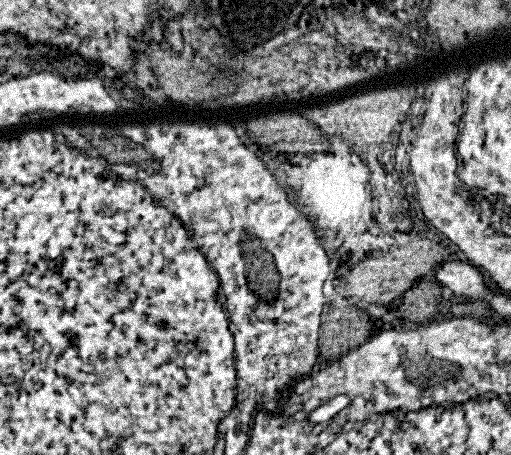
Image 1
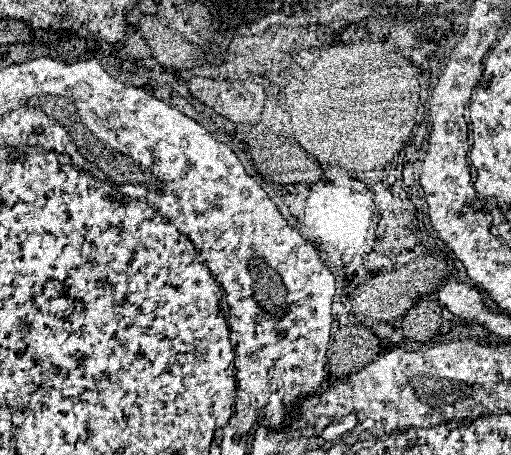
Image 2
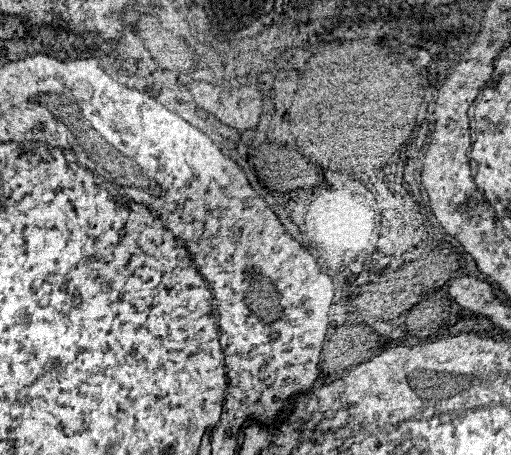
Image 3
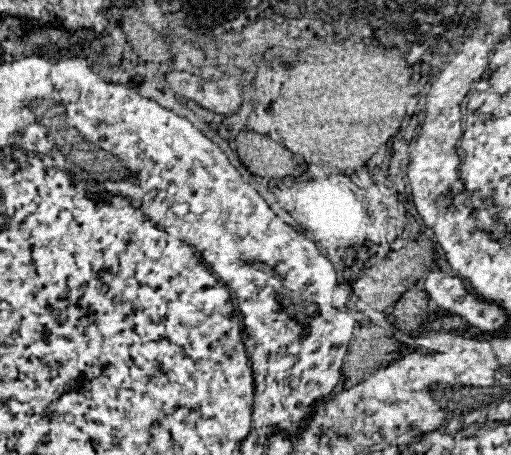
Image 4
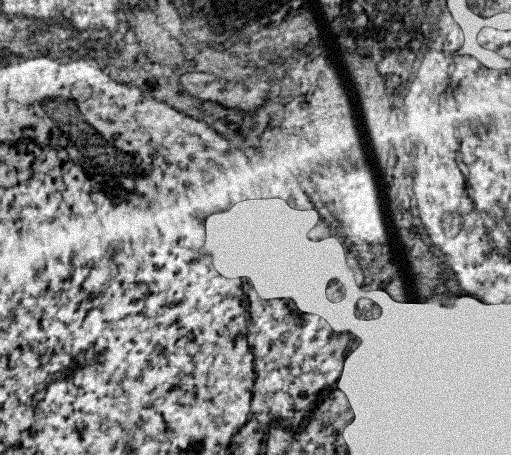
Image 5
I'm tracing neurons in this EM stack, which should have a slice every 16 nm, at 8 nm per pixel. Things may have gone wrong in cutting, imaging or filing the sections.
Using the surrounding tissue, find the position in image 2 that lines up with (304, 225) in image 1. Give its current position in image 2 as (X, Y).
(309, 249)

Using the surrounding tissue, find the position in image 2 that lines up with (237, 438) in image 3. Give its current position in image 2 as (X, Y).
(246, 442)

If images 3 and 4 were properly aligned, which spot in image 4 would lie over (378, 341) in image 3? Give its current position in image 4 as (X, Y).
(395, 346)

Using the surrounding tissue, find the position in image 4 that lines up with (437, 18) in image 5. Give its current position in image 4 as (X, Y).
(479, 7)

